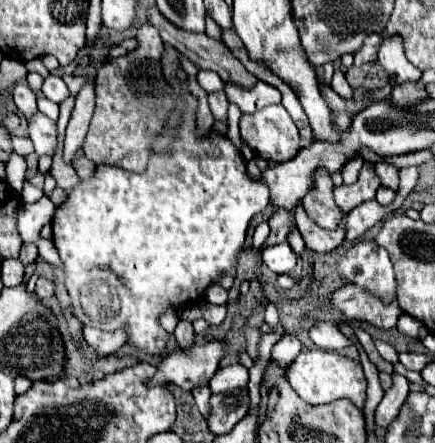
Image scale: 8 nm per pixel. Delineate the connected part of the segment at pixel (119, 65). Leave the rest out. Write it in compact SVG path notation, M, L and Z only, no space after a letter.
M142 24L136 34L140 46L138 50L122 56L122 58L108 58L96 76L96 112L90 122L90 130L86 134L82 152L94 164L112 164L120 166L130 172L142 172L146 168L148 156L152 152L152 138L162 130L164 120L172 108L172 100L166 98L170 94L170 86L164 82L158 60L164 50L164 42L152 24Z

